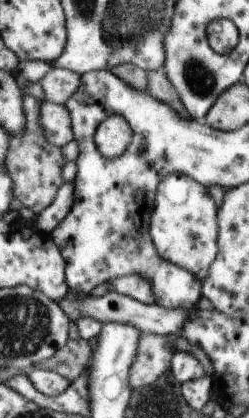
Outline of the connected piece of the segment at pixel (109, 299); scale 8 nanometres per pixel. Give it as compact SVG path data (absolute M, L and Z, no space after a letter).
M111 290L101 297L92 296L91 294L82 296L81 294L69 293L59 303L63 307L63 311L66 311L67 315L70 315L70 318L75 319L75 321L83 317L93 317L93 319L101 323L133 325L139 333L155 335L180 334L183 325L185 325L185 319L190 313L190 311L185 311L185 309L165 309L165 307L159 307L159 305L141 303L128 295Z

